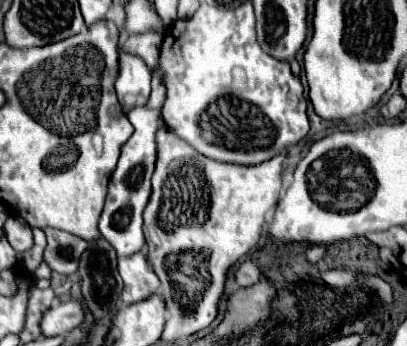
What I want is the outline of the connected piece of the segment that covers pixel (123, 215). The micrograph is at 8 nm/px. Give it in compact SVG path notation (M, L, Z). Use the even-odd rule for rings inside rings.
M137 107L127 114L129 122L135 126L133 136L123 144L121 158L117 170L109 180L109 194L105 200L105 208L99 220L101 236L115 248L117 256L131 256L145 248L145 234L143 234L143 210L151 196L151 176L155 170L157 160L157 146L155 146L155 130L164 125L160 109Z

